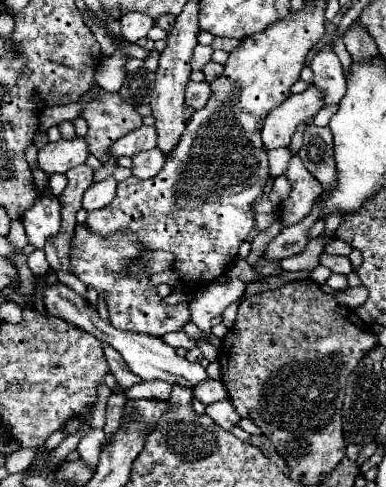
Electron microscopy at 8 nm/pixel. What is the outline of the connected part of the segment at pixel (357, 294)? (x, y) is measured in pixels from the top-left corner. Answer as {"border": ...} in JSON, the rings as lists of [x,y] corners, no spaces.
{"border":[[[348,287],[348,289],[336,293],[336,299],[338,299],[342,305],[350,307],[350,309],[360,307],[360,305],[366,301],[366,297],[368,297],[368,291],[366,291],[364,287],[356,287],[356,289],[354,289],[354,287]]]}

